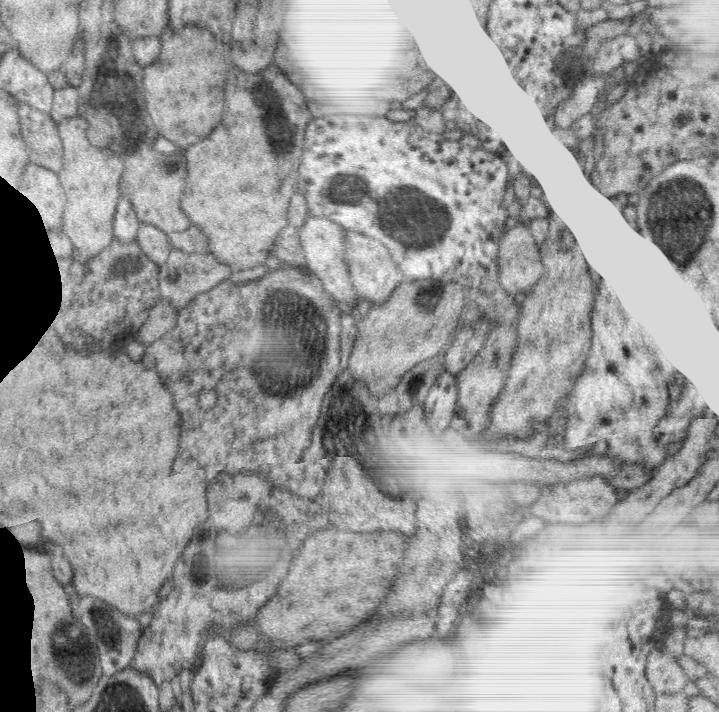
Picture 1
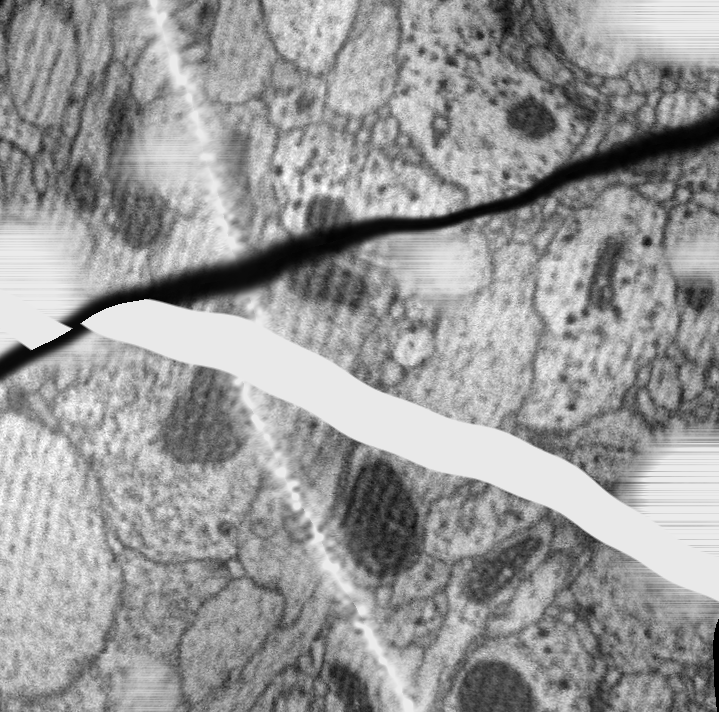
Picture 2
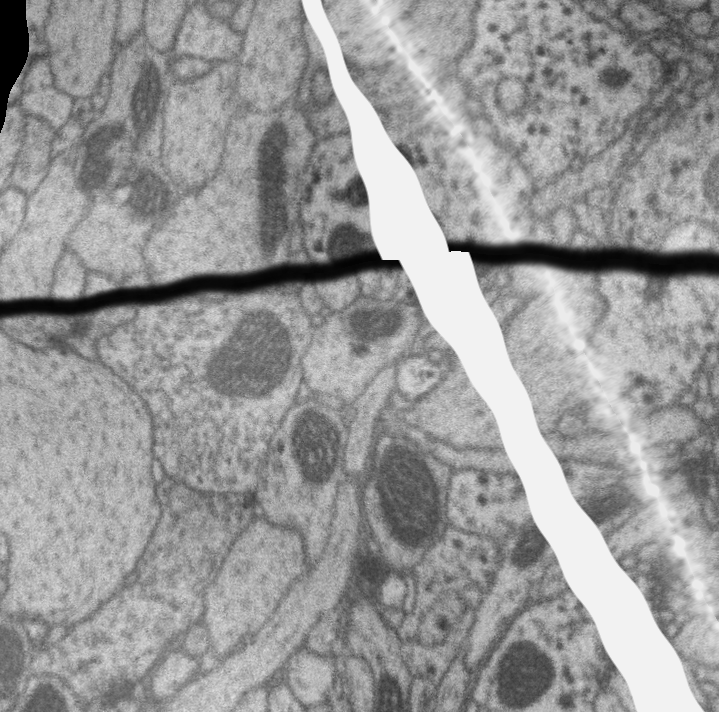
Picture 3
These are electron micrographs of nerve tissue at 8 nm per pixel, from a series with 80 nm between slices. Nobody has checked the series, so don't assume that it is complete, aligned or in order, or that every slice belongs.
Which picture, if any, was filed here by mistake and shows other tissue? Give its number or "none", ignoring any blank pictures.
none

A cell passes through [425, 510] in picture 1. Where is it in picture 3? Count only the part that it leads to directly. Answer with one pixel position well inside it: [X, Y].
[258, 664]

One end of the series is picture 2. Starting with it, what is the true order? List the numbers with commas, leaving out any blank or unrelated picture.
2, 3, 1

